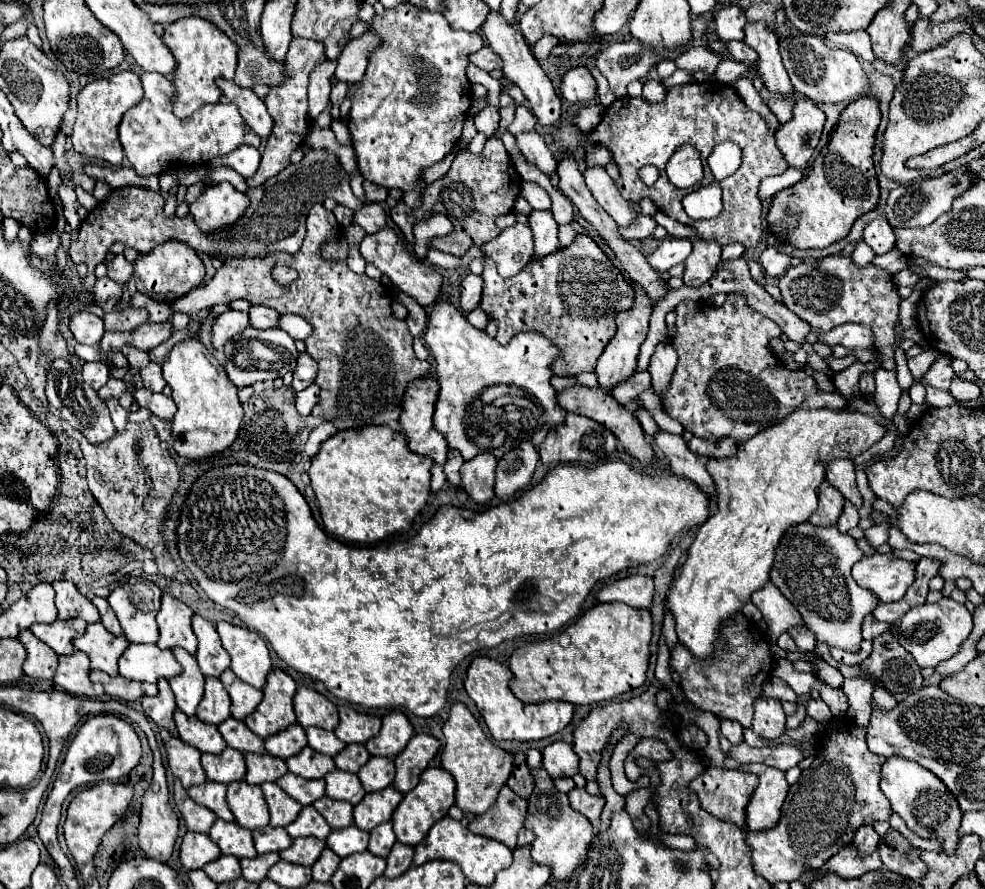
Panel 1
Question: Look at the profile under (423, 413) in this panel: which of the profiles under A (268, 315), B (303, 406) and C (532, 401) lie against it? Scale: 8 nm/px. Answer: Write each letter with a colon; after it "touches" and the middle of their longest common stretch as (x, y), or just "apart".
A: apart
B: apart
C: touches (434, 412)

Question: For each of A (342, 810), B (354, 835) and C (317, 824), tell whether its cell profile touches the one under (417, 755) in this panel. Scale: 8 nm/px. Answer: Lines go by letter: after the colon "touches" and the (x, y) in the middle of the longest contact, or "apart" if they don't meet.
A: apart
B: apart
C: apart

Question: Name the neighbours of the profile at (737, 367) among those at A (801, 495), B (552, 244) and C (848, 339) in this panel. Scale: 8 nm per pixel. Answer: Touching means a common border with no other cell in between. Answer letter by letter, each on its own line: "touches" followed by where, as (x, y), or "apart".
A: touches (807, 409)
B: apart
C: apart

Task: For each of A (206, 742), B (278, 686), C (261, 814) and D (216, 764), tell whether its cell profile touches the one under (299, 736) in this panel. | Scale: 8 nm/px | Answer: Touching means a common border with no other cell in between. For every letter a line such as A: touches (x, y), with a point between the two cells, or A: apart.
A: apart
B: touches (280, 730)
C: apart
D: apart

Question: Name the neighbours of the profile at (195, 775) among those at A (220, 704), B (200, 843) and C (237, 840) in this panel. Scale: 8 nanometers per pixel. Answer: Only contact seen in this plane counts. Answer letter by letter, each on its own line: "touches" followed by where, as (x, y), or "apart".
A: apart
B: apart
C: apart

